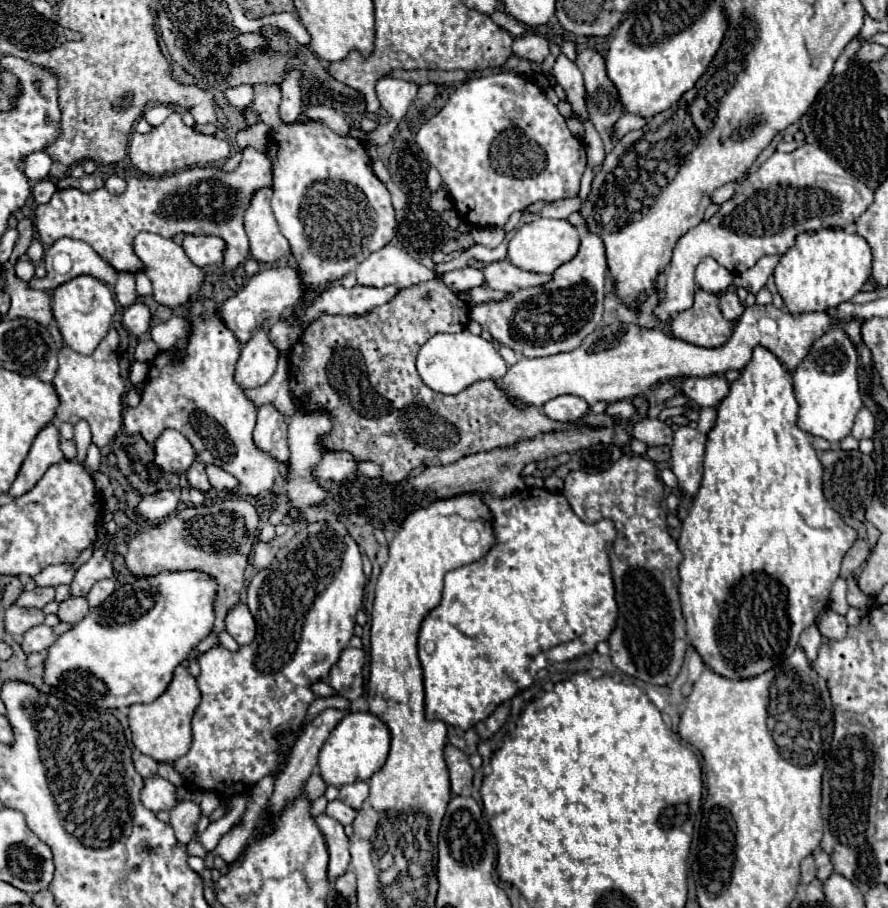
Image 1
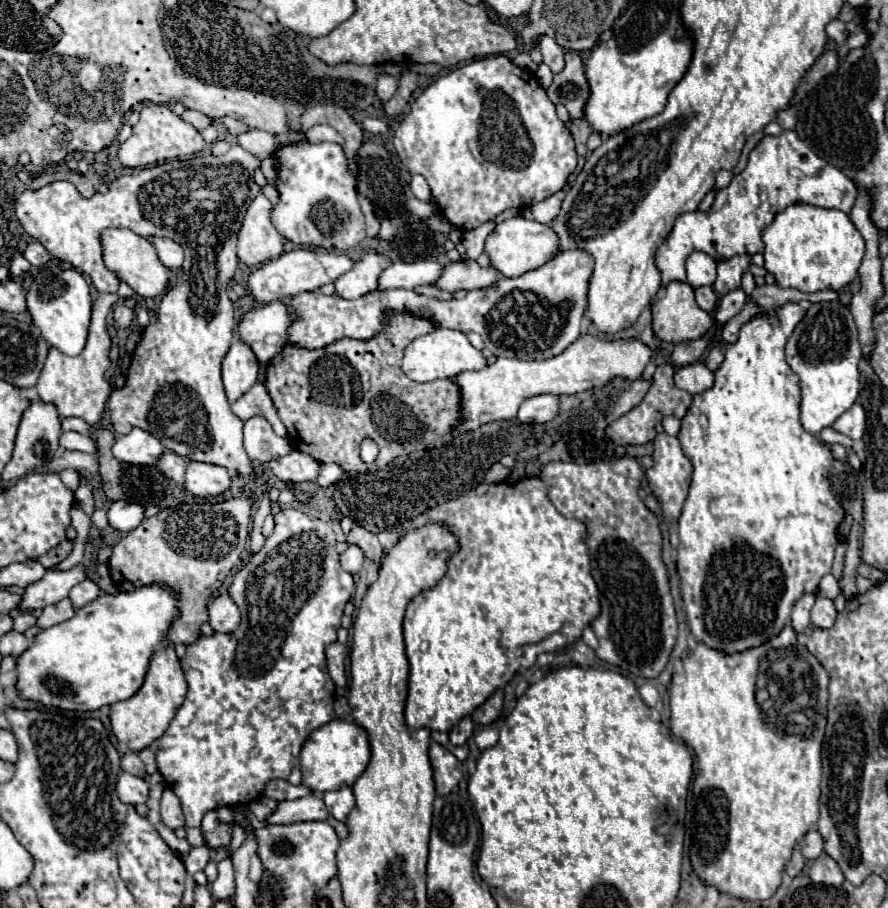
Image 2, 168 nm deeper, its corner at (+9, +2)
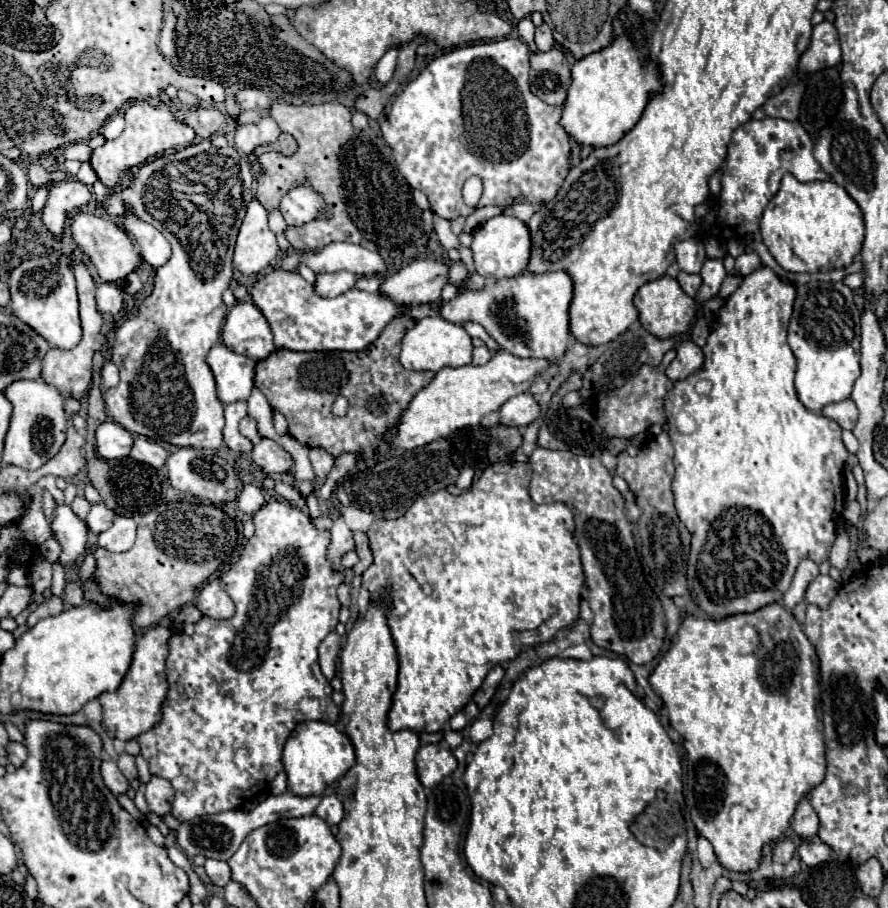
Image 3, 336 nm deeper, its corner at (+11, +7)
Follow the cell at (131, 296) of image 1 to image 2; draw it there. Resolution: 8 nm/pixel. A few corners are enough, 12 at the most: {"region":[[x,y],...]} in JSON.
{"region":[[96,293],[88,343],[50,349],[36,383],[60,417],[96,425],[112,393],[106,317],[118,293]]}

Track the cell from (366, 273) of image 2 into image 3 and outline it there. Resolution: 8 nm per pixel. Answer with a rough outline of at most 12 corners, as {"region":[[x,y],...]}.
{"region":[[318,274],[316,292],[336,298],[356,284],[356,274]]}

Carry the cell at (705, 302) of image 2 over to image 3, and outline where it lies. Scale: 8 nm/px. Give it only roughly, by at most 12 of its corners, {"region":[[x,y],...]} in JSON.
{"region":[[680,272],[676,280],[688,296],[696,298],[700,276]]}

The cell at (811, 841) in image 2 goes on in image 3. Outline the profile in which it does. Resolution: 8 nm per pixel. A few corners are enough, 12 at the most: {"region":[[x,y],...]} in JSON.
{"region":[[808,800],[796,808],[792,828],[804,840],[816,838],[818,816]]}

